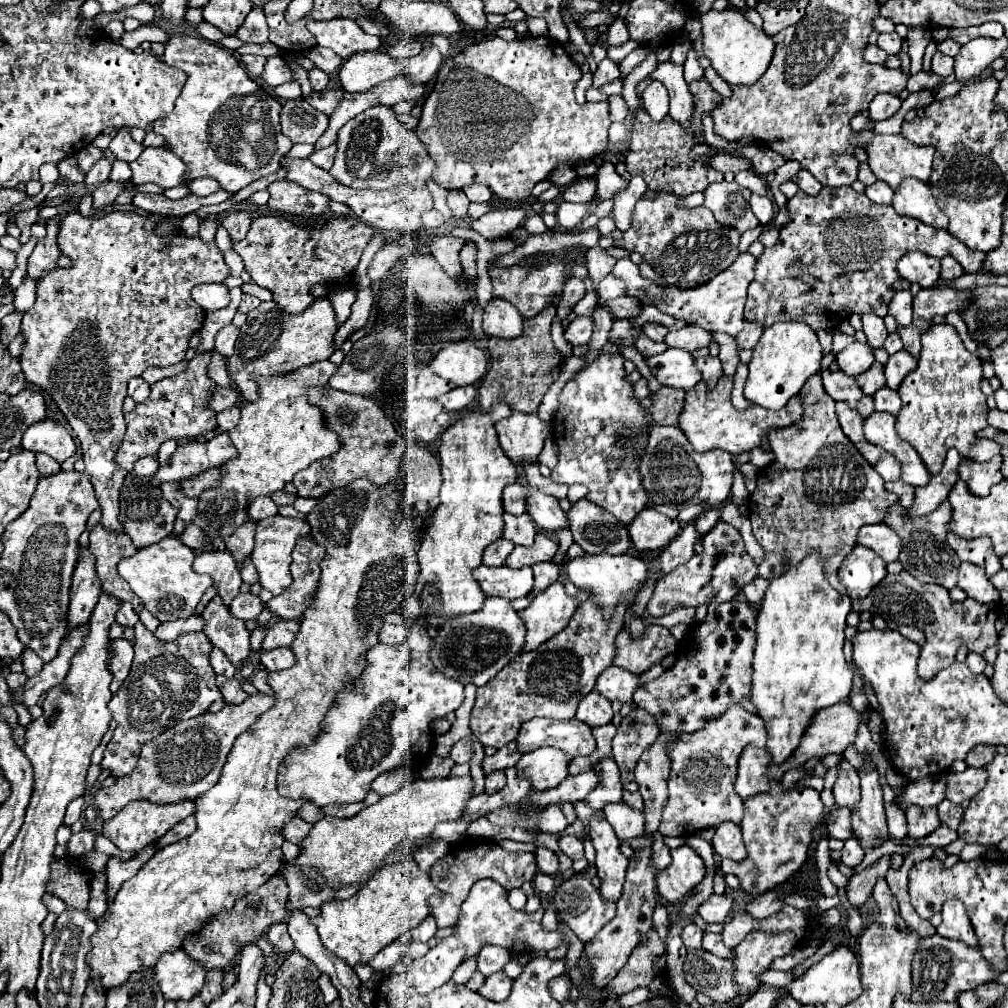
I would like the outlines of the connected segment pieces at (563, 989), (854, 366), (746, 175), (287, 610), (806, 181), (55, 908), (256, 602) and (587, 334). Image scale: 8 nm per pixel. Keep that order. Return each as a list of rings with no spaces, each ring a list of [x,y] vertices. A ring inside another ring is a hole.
[[[560,975],[560,977],[554,977],[552,981],[550,981],[550,995],[556,999],[556,1001],[560,1001],[560,1003],[564,1003],[566,999],[568,999],[568,995],[570,995],[570,979],[568,979],[568,975]]]
[[[854,341],[852,345],[848,345],[846,349],[842,349],[838,355],[836,355],[836,363],[840,365],[840,369],[850,375],[850,377],[856,377],[864,371],[870,369],[870,365],[874,363],[874,353],[872,353],[872,347],[868,343],[858,343]]]
[[[748,169],[748,171],[740,171],[740,173],[736,173],[734,181],[736,181],[738,185],[750,189],[750,191],[756,193],[756,195],[766,195],[766,193],[768,193],[768,185],[766,185],[766,181],[764,181],[760,175],[756,175],[754,171],[750,171],[750,169]]]
[[[312,535],[300,539],[292,551],[292,577],[294,583],[288,591],[274,597],[270,611],[282,619],[300,619],[310,603],[314,603],[314,591],[318,589],[320,563],[324,559],[324,547],[318,547]]]
[[[802,169],[802,171],[794,177],[794,183],[796,183],[806,195],[818,195],[820,189],[822,189],[820,181],[818,181],[810,171],[806,171],[806,169]]]
[[[46,893],[42,901],[46,903],[48,911],[52,911],[52,913],[56,913],[56,915],[60,915],[60,913],[66,909],[66,905],[62,903],[62,899],[58,899],[58,897],[56,897],[56,895],[52,895],[52,893]]]
[[[240,593],[230,603],[230,613],[238,619],[244,619],[244,621],[256,619],[262,609],[264,609],[264,605],[262,605],[260,597],[252,595],[252,593]]]
[[[576,317],[568,325],[568,329],[564,331],[564,337],[572,345],[586,345],[592,337],[592,329],[594,329],[594,319],[592,317]]]

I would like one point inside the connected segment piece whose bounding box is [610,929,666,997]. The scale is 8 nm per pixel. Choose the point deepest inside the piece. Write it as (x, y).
(637, 972)

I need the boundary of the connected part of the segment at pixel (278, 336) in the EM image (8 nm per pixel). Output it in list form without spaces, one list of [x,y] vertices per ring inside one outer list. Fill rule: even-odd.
[[[316,297],[314,303],[298,313],[286,315],[274,301],[260,303],[248,313],[246,323],[240,327],[238,343],[234,355],[226,361],[228,373],[234,379],[246,401],[258,399],[258,381],[256,377],[268,377],[276,373],[290,373],[298,367],[310,365],[314,361],[330,359],[336,351],[334,335],[338,331],[336,311],[328,297]]]

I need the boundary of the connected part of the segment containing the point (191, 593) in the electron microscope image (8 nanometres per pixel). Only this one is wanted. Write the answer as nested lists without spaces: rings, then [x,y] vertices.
[[[164,537],[160,543],[138,549],[132,557],[122,559],[118,573],[128,581],[130,589],[142,599],[144,607],[160,621],[176,621],[194,615],[204,591],[212,585],[210,575],[198,575],[192,569],[194,551],[178,537]]]

